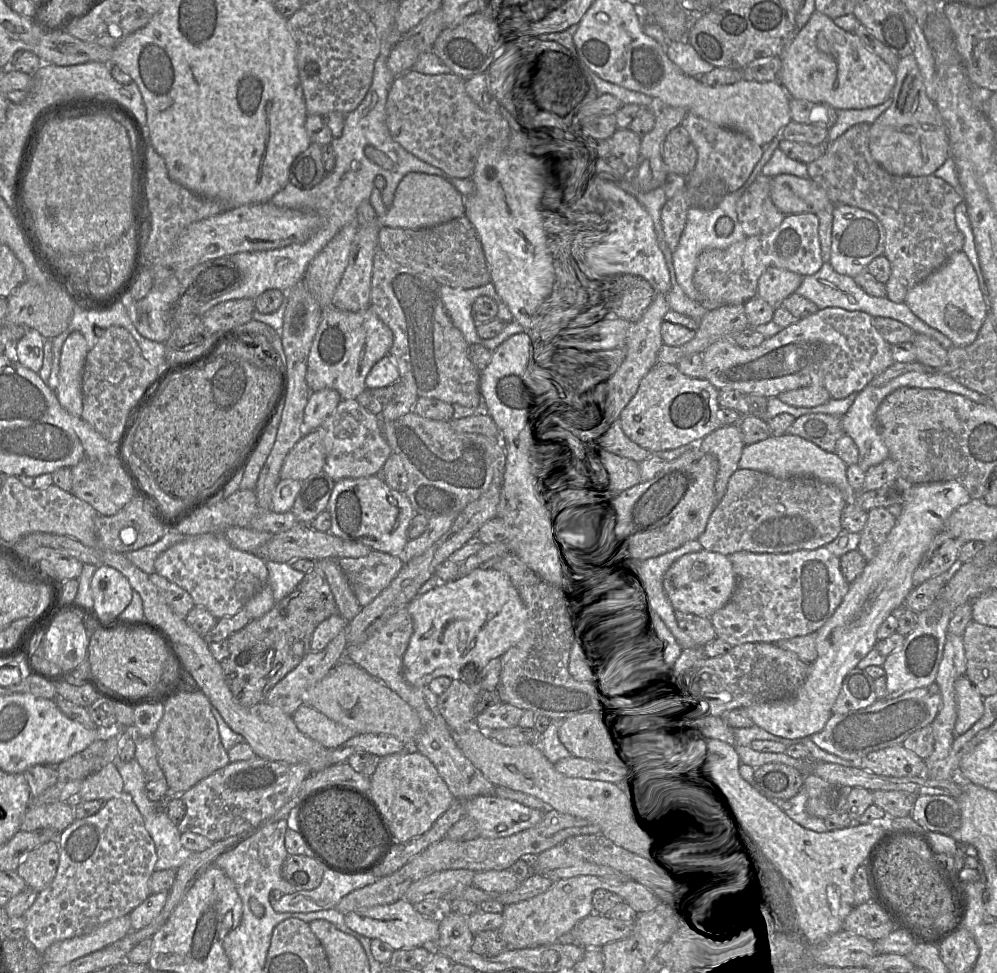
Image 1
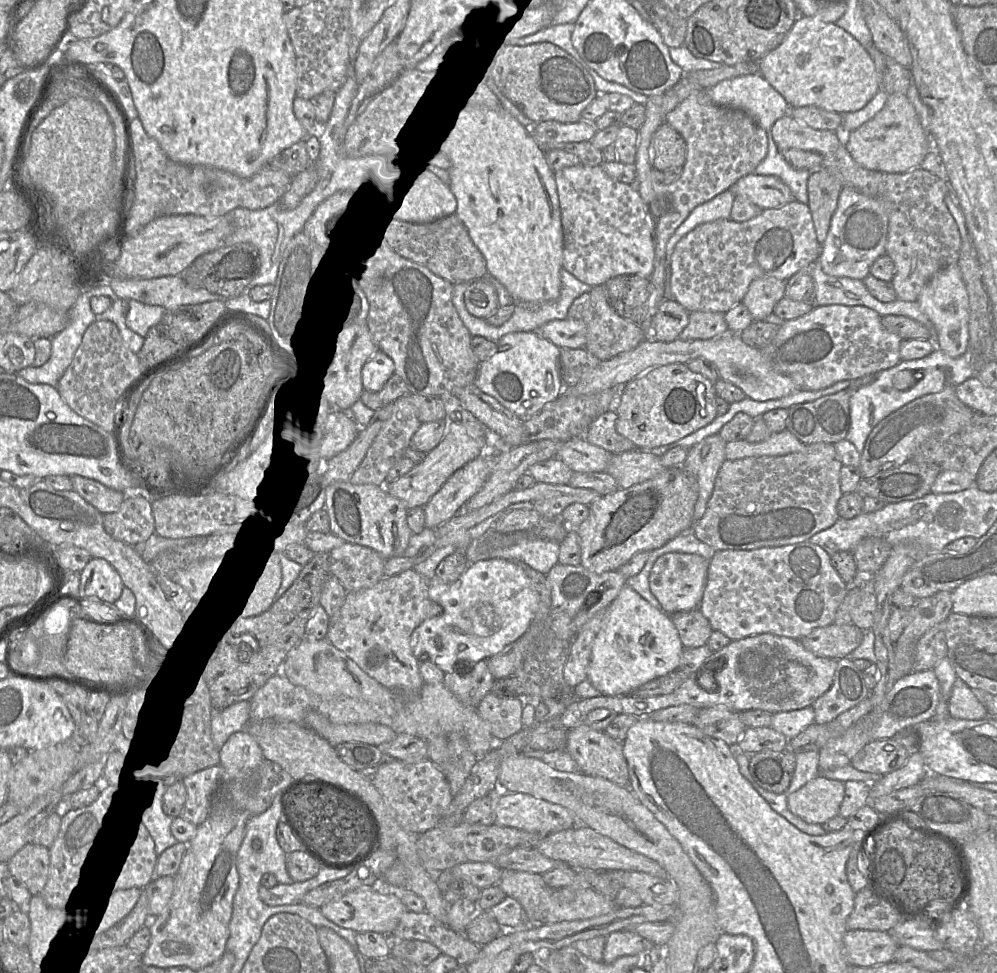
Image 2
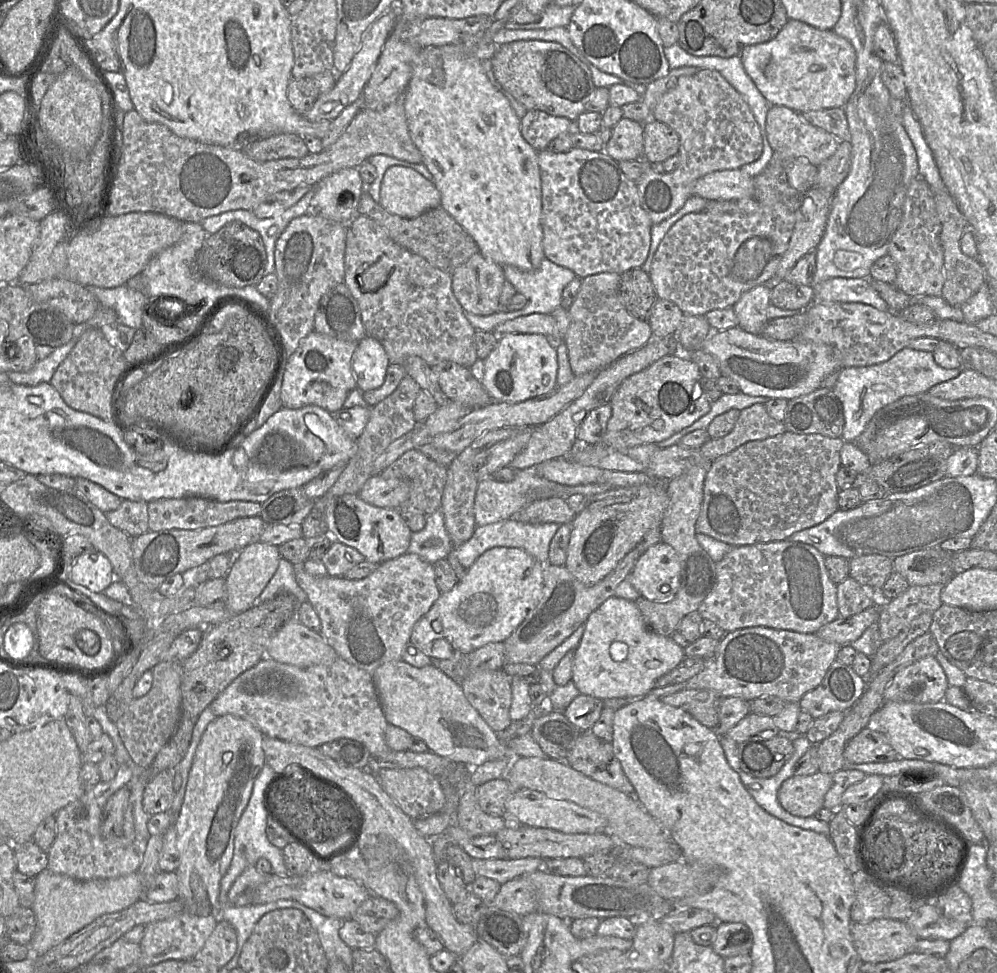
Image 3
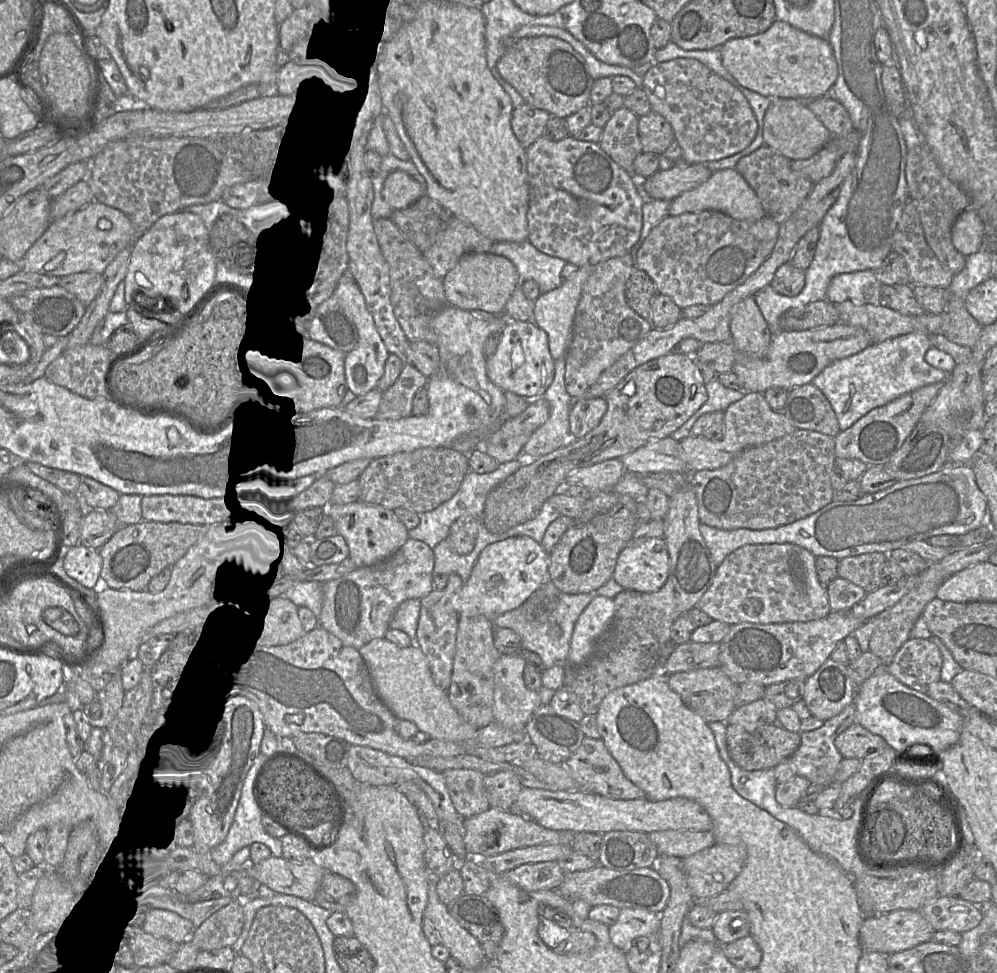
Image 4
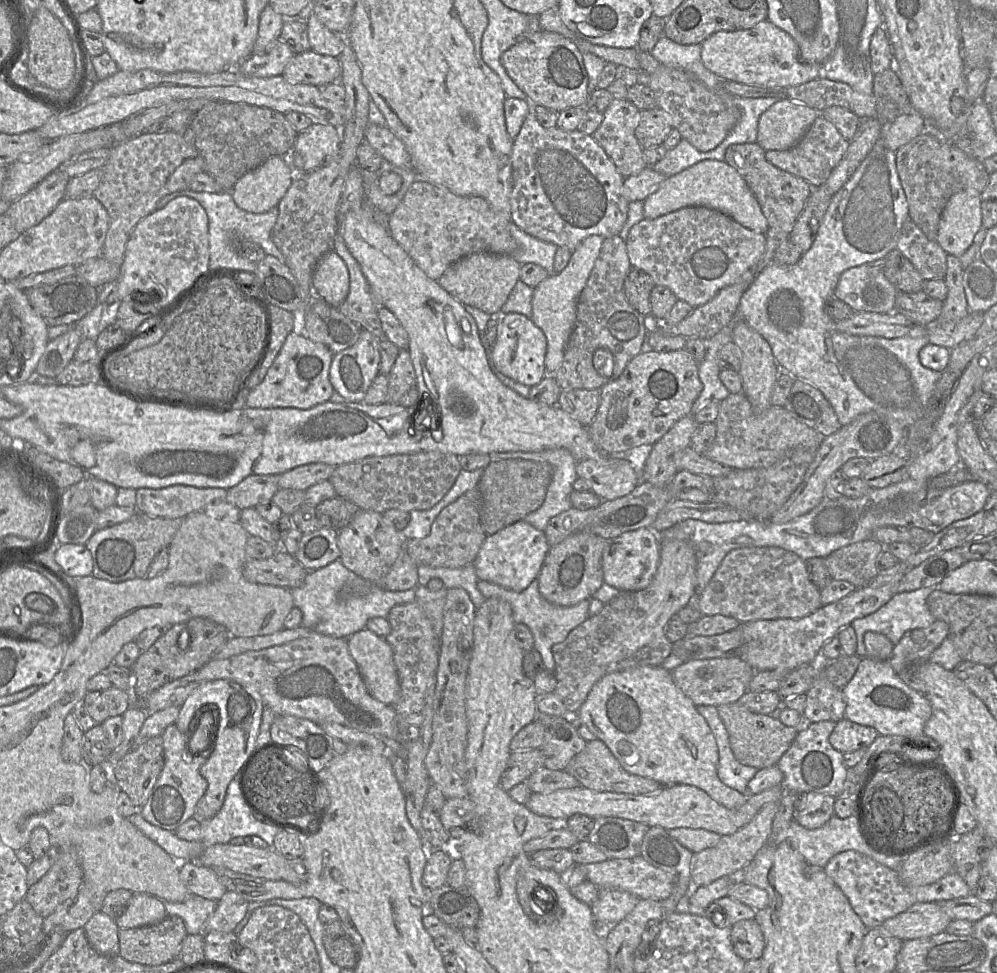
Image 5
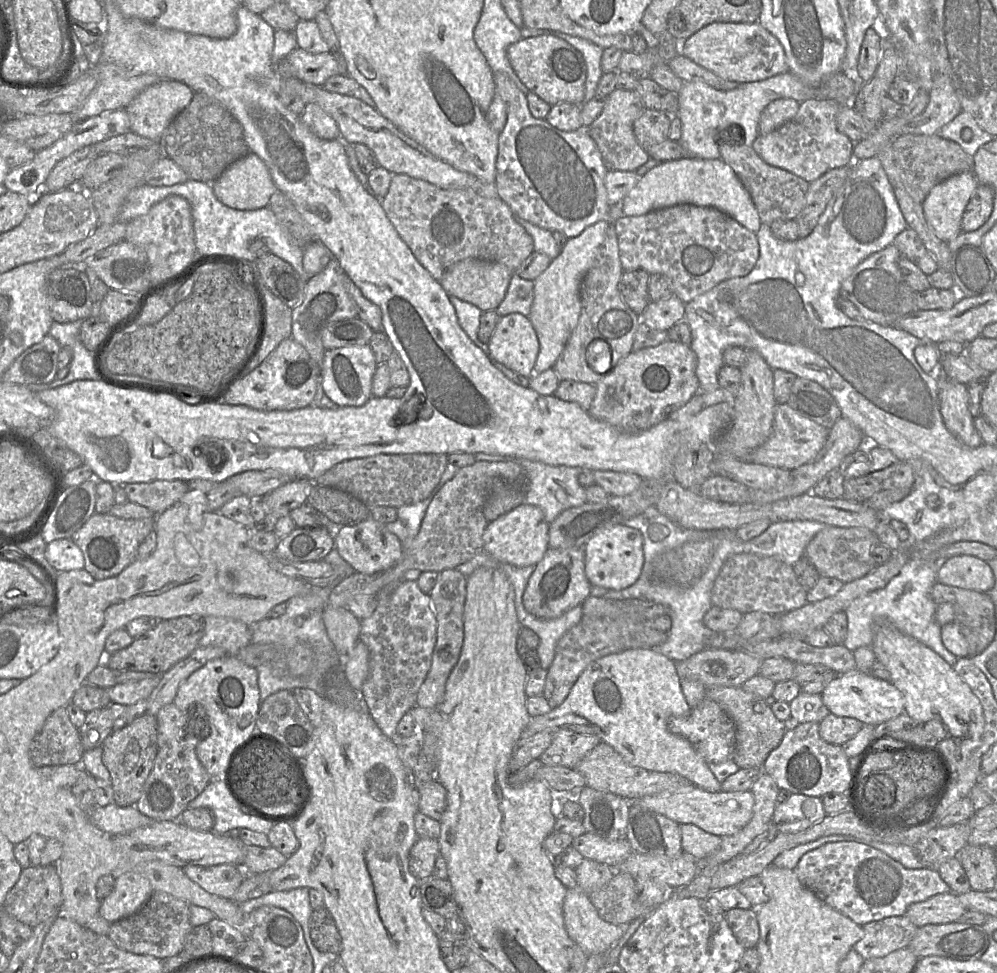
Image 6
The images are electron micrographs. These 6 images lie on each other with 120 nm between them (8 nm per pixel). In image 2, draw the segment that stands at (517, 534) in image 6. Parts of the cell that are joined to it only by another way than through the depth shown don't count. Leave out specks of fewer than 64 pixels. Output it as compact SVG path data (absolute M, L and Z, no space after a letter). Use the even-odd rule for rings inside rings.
M502 558L469 564L461 576L450 584L434 579L429 583L428 594L442 608L442 613L424 620L414 629L410 646L419 661L428 659L445 673L463 671L466 666L473 666L499 653L527 631L539 608L539 593L523 567Z

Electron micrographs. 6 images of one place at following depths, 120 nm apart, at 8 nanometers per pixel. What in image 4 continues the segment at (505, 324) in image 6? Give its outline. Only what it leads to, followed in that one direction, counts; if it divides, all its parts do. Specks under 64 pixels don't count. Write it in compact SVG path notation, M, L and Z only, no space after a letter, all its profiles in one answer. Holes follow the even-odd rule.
M508 320L495 353L487 358L489 379L504 392L526 398L540 398L550 387L554 373L555 360L550 354L546 332L533 322Z

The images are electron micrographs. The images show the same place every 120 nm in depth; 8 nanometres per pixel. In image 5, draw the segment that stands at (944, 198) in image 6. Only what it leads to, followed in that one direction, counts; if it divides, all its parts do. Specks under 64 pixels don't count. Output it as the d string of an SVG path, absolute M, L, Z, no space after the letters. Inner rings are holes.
M961 191L949 199L942 212L936 242L946 253L959 258L973 244L981 228L980 193Z

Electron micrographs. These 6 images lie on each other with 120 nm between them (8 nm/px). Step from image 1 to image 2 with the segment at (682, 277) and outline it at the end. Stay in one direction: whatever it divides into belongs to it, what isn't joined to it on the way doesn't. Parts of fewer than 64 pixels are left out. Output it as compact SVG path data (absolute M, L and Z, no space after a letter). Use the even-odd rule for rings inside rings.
M727 190L712 198L711 200L696 206L686 220L678 227L678 231L671 238L666 247L668 265L677 242L695 227L719 219L731 219L732 204L735 195Z

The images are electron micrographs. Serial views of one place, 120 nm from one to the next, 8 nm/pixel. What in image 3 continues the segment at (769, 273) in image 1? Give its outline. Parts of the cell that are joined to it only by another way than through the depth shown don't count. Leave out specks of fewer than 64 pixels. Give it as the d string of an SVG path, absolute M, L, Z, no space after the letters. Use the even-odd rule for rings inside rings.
M758 285L744 292L732 306L737 327L747 333L760 335L768 321L766 311L771 304L771 285Z

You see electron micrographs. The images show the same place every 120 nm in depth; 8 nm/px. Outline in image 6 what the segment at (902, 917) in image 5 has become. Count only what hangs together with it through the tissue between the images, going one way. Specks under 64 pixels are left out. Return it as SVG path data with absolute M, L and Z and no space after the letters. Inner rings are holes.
M951 891L912 904L904 915L915 926L921 928L928 924L945 924L958 921L966 911L966 907L959 899L959 894Z

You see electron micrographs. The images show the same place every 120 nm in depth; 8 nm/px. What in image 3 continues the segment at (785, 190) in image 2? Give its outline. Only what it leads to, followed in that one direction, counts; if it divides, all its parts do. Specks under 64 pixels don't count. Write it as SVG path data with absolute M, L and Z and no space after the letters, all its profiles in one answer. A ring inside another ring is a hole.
M739 169L720 170L706 174L693 186L693 195L707 200L736 201L753 197L753 177Z

